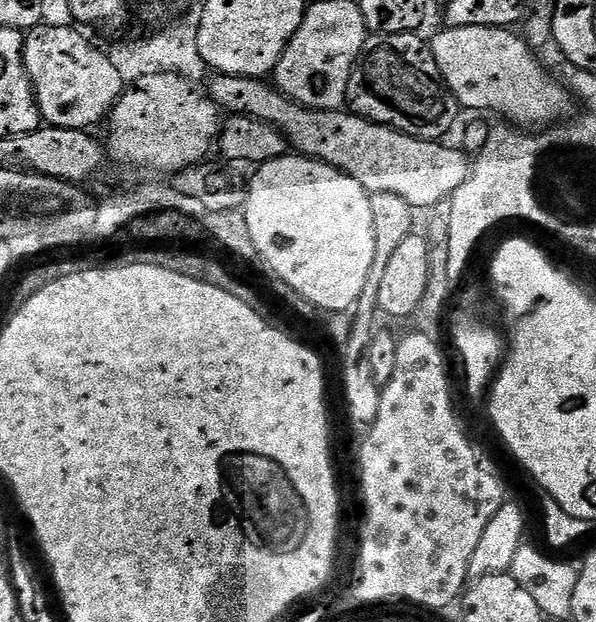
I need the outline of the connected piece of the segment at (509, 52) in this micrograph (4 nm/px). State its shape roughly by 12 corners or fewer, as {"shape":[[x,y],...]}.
{"shape":[[444,27],[432,54],[463,108],[528,131],[569,94],[511,28]]}

